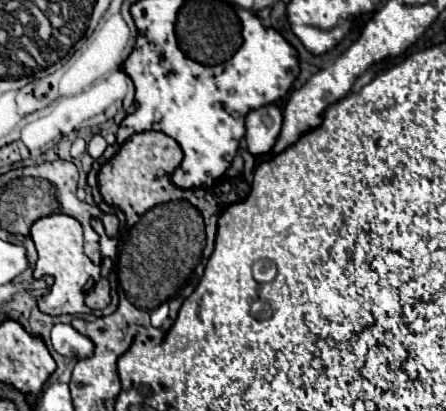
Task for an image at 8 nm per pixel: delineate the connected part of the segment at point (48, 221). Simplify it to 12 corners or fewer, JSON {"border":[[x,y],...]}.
{"border":[[51,214],[31,226],[39,252],[33,276],[53,276],[39,310],[91,312],[83,302],[101,264],[83,252],[73,216]]}

